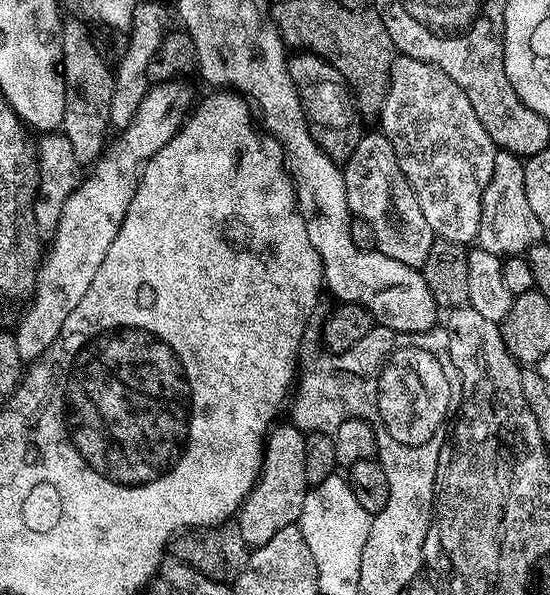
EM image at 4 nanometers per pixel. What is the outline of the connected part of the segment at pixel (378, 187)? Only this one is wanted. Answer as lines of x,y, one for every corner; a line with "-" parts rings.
374,131
362,135
359,147
351,151
351,159
343,162
343,172
350,214
359,219
367,219
367,224
375,235
376,252
391,259
399,259
399,263
404,265
424,266
435,235
431,231
431,223
427,223
419,208
419,199
415,199
415,191
411,191
395,159
395,151
384,133

